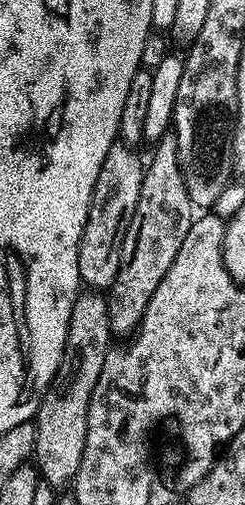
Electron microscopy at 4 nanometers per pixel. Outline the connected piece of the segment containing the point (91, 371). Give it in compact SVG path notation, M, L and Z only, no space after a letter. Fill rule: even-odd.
M98 292L79 293L72 304L66 343L62 349L58 371L49 386L42 391L38 399L38 411L32 419L34 423L32 458L41 481L51 488L64 485L67 487L73 483L74 477L78 474L80 460L84 456L84 440L88 428L88 404L100 380L106 355L111 353L110 341L112 335L107 299Z

